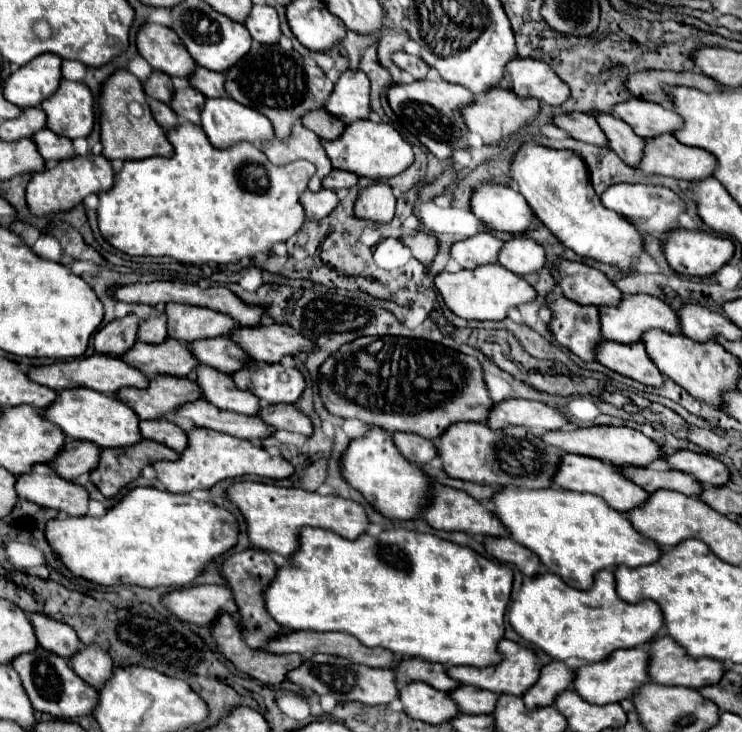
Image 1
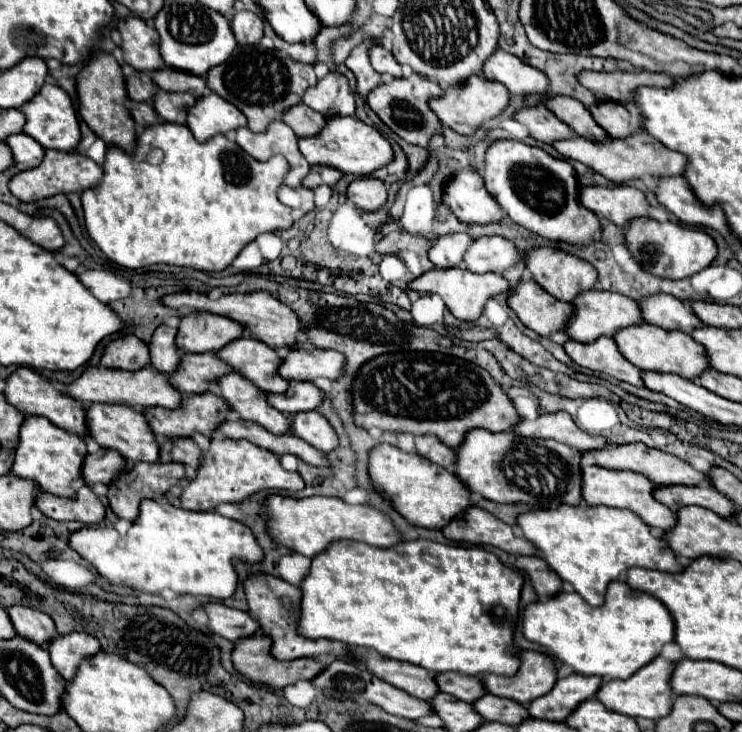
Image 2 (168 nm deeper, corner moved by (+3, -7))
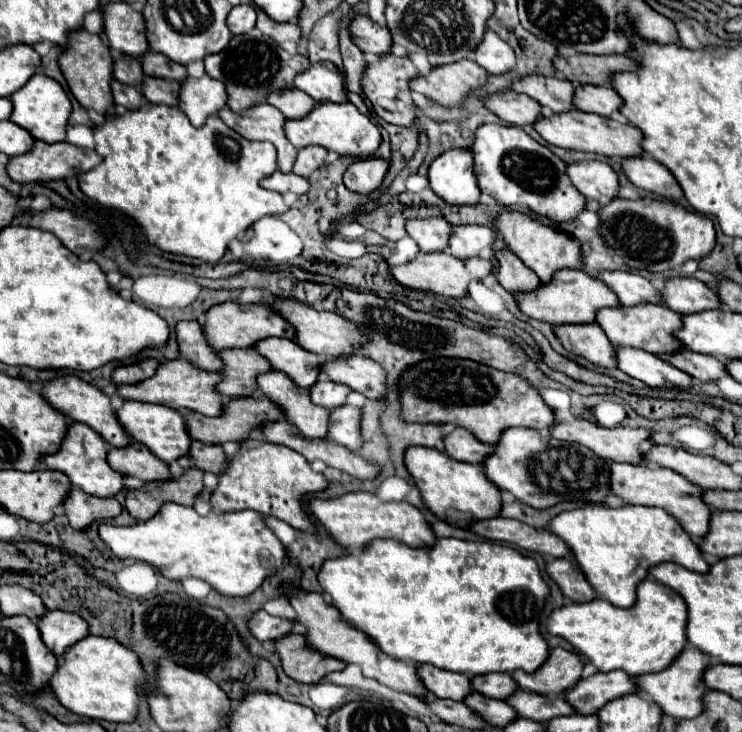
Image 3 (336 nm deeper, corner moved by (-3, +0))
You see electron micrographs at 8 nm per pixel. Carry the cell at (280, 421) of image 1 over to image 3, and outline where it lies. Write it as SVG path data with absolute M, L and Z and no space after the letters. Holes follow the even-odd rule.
M341 406L331 412L329 418L329 440L347 446L349 450L359 450L363 446L361 438L361 408Z

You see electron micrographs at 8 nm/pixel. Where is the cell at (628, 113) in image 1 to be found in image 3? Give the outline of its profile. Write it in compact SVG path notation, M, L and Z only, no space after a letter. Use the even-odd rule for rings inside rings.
M581 84L575 88L573 94L573 106L581 112L595 112L601 116L611 116L619 110L621 98L617 96L611 86L593 86L593 84Z

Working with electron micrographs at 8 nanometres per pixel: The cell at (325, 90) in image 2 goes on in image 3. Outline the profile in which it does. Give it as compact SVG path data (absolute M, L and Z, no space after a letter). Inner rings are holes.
M331 62L311 64L303 74L295 76L295 88L309 94L315 102L331 100L345 102L347 90L343 86L343 76Z

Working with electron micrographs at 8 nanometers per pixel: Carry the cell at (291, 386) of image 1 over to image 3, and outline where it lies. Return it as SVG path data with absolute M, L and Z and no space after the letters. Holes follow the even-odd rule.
M319 380L315 386L311 386L311 400L319 406L325 408L335 408L335 406L343 406L351 388L345 384L335 384L331 380Z

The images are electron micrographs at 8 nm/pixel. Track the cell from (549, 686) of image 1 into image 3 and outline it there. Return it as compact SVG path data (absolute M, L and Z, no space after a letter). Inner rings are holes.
M623 670L597 672L589 678L579 680L579 684L567 690L565 696L579 714L597 714L607 702L635 694L635 682L631 682L631 678L633 676Z

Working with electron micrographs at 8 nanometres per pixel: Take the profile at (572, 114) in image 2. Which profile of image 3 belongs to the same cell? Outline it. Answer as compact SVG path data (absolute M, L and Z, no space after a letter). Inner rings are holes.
M523 76L515 78L511 84L511 90L527 94L535 102L539 102L543 108L549 108L551 112L559 114L565 110L573 110L573 84L569 80L559 78L545 78L545 76Z

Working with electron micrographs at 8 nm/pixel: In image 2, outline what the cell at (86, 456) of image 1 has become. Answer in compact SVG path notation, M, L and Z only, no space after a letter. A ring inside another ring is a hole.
M99 449L97 453L89 453L83 461L83 481L87 485L95 485L95 483L111 483L121 469L125 469L125 459L111 451L111 449Z

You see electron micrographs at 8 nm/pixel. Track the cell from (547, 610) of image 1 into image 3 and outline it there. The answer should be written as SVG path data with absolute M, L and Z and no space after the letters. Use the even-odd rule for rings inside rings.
M645 580L637 588L637 604L633 608L615 608L605 600L567 604L551 612L547 630L569 640L599 672L625 670L631 676L665 670L685 648L687 604L669 586Z

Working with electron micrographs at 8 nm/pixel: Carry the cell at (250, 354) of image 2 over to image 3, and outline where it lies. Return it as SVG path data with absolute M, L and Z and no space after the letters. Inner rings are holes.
M267 338L257 342L255 350L263 354L273 370L285 372L293 378L293 382L301 388L309 388L319 380L323 358L315 356L303 348L299 348L297 342L291 342L287 338Z

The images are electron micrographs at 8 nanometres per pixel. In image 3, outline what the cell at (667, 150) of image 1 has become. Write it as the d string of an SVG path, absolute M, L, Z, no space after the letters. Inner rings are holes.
M569 110L563 114L541 114L537 122L533 122L533 128L537 134L547 140L553 146L571 148L571 150L583 150L583 152L595 152L607 158L631 158L645 154L641 148L641 132L631 124L621 124L617 120L599 116L599 114L585 114L579 110Z

